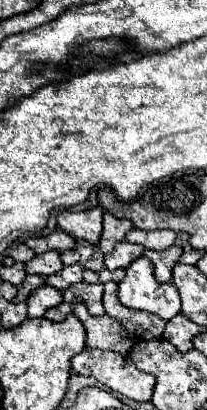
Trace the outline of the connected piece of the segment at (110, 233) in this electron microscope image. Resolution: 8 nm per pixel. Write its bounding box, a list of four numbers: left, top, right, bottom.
[99,212,133,254]

